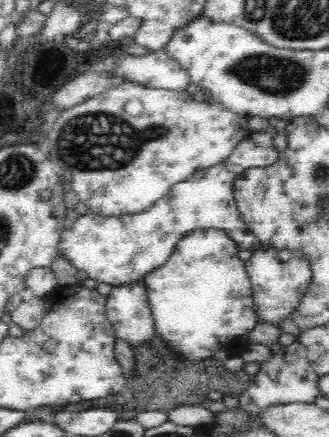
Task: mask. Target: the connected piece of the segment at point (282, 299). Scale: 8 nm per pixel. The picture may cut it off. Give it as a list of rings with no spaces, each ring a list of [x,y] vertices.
[[[261,246],[253,253],[245,265],[252,282],[254,311],[259,323],[276,326],[280,321],[292,317],[300,308],[312,285],[312,265],[306,253],[295,249]]]

